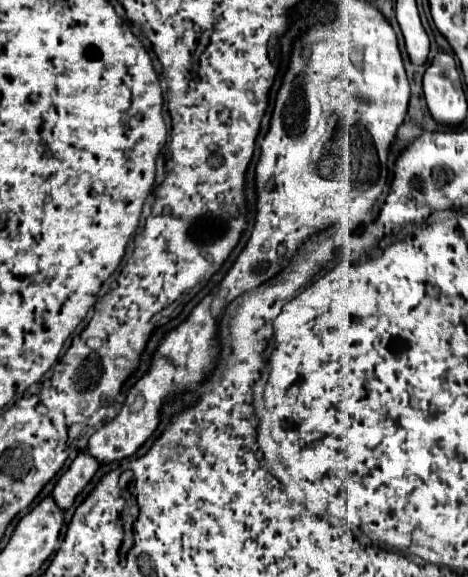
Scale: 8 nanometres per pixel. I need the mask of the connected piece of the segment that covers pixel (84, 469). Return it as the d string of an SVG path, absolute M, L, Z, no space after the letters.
M82 450L70 464L70 468L58 478L56 486L54 486L54 500L60 508L70 508L74 498L86 488L86 484L92 480L92 476L98 470L98 462L94 460L92 454L88 454L88 450Z

